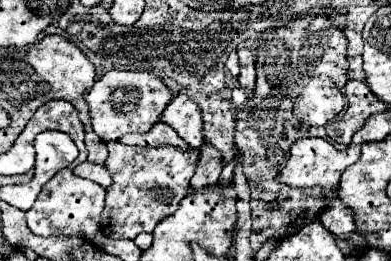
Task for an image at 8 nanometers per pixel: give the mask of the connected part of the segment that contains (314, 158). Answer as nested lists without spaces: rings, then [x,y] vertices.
[[[299,139],[293,149],[291,149],[291,159],[287,161],[285,169],[279,173],[279,181],[291,187],[321,187],[323,197],[325,197],[325,205],[329,205],[331,201],[337,199],[337,189],[339,189],[339,177],[343,173],[345,167],[349,167],[353,163],[353,159],[349,155],[355,155],[357,159],[360,157],[361,148],[353,147],[351,144],[345,151],[337,151],[329,141],[325,139]]]

